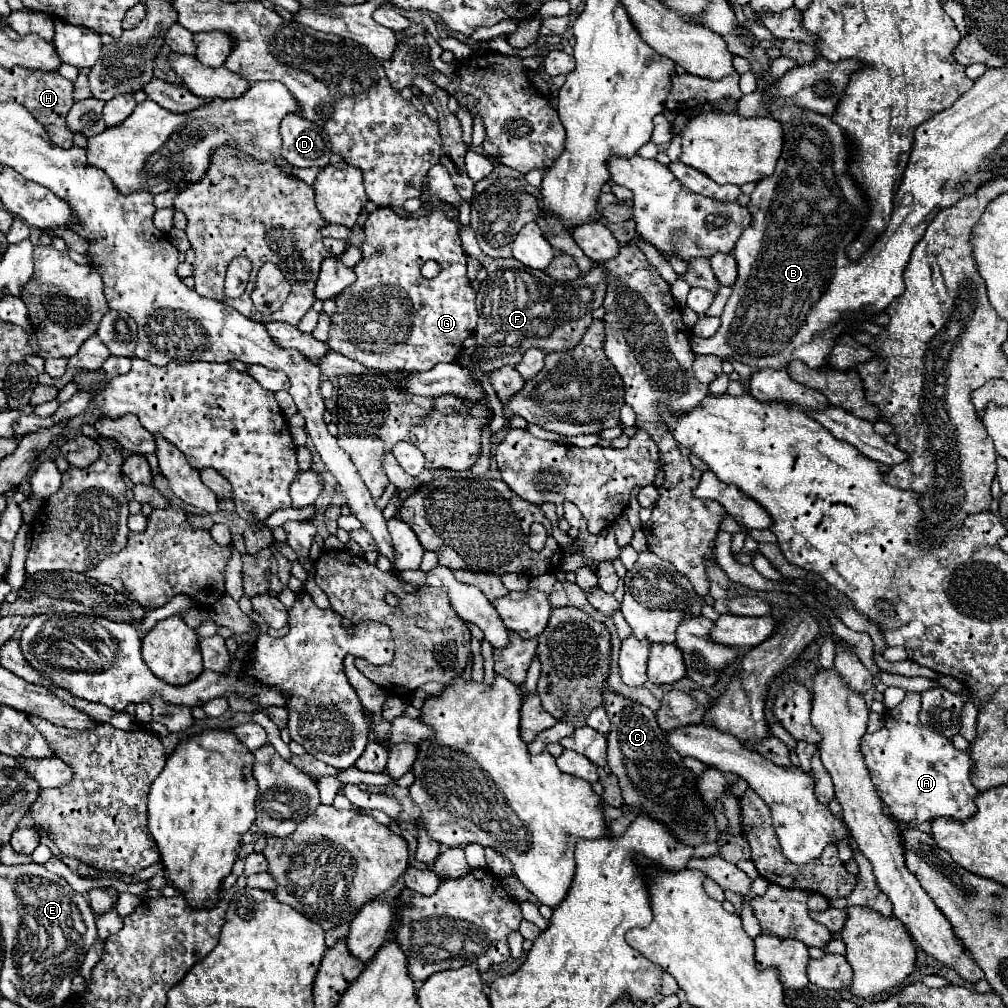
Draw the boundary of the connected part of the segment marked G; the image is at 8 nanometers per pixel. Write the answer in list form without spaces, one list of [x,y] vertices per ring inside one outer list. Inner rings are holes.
[[[435,164],[427,172],[427,180],[431,196],[421,196],[421,200],[433,204],[433,214],[417,220],[405,220],[397,216],[391,208],[377,208],[375,212],[371,212],[363,224],[365,232],[365,242],[361,244],[363,258],[353,268],[357,280],[335,298],[337,310],[331,316],[327,344],[331,350],[371,370],[425,372],[439,362],[455,362],[461,354],[463,340],[471,336],[477,326],[475,290],[471,288],[467,278],[467,260],[465,260],[467,256],[459,244],[457,222],[449,220],[441,210],[441,202],[459,206],[461,198],[457,198],[457,190],[453,190],[453,182],[445,166]],[[425,260],[435,260],[441,264],[441,272],[431,280],[421,276],[421,266]]]

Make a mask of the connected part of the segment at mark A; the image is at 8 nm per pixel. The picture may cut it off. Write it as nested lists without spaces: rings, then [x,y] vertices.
[[[907,692],[903,702],[897,704],[893,710],[887,712],[885,724],[881,730],[873,734],[863,734],[861,738],[861,754],[865,760],[865,766],[871,774],[871,782],[875,784],[879,796],[883,802],[891,808],[891,814],[907,824],[921,824],[927,820],[933,820],[937,816],[949,816],[955,820],[967,820],[977,812],[975,808],[975,796],[977,788],[969,780],[971,770],[971,758],[967,752],[953,748],[951,740],[943,738],[929,726],[919,724],[919,708],[921,708],[921,694],[919,692]]]

